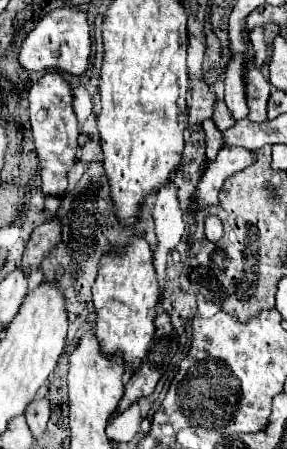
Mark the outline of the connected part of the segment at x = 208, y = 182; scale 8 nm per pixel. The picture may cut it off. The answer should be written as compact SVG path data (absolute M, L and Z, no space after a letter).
M244 147L220 149L218 157L202 173L200 183L192 195L192 205L190 205L192 217L196 215L196 211L206 209L216 203L218 191L220 191L226 177L242 171L244 167L248 167L252 163L256 163L256 155Z

